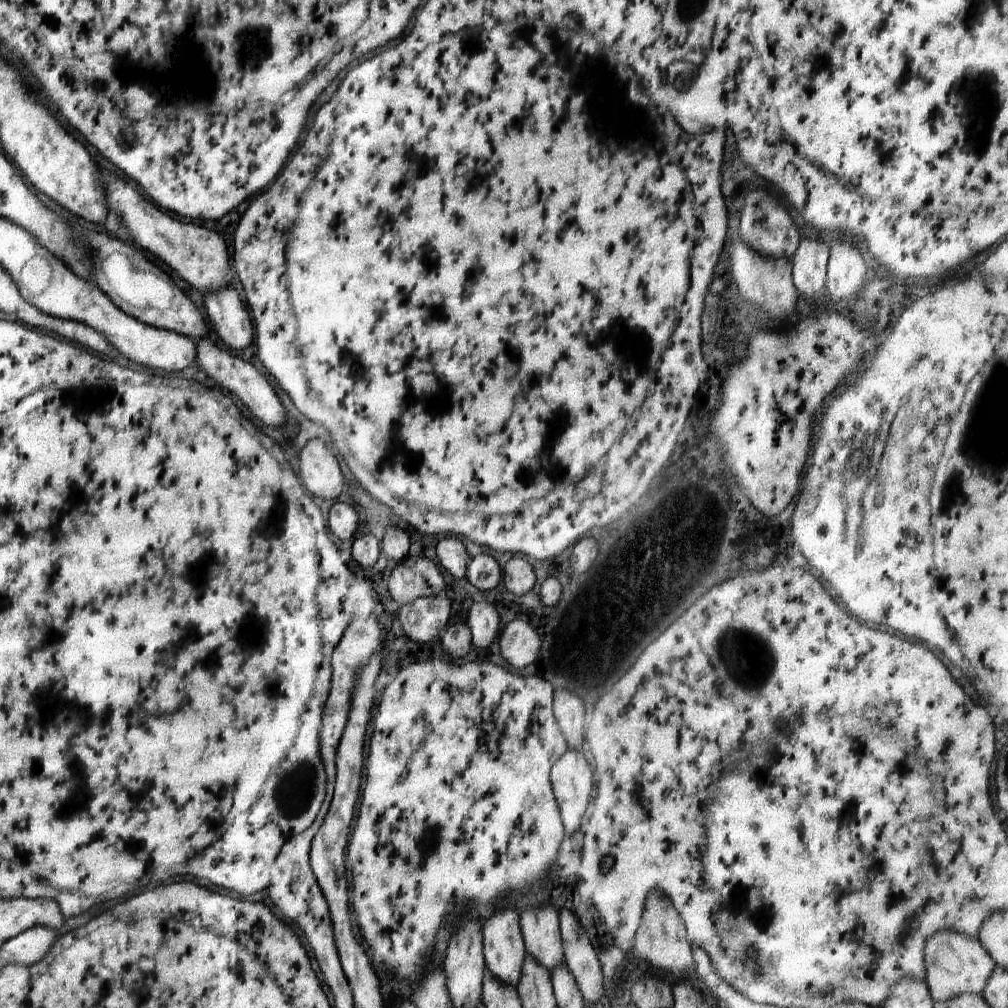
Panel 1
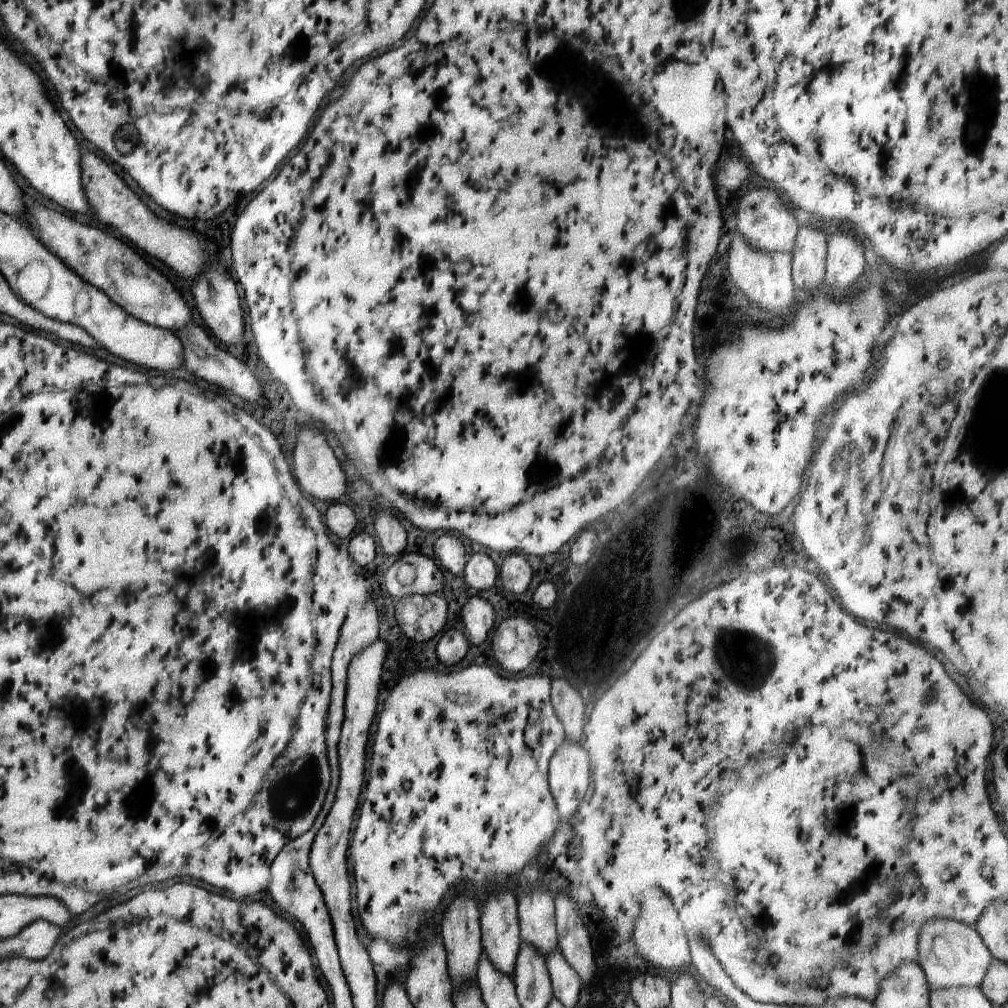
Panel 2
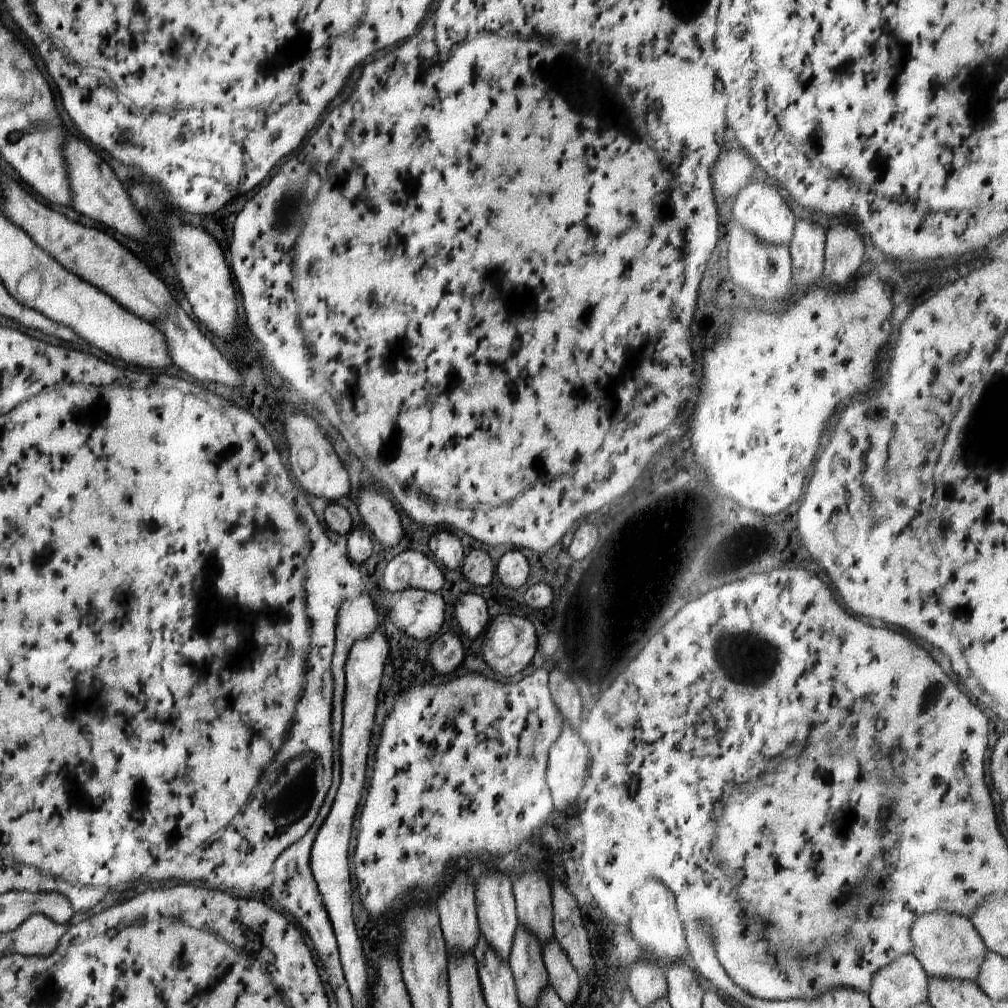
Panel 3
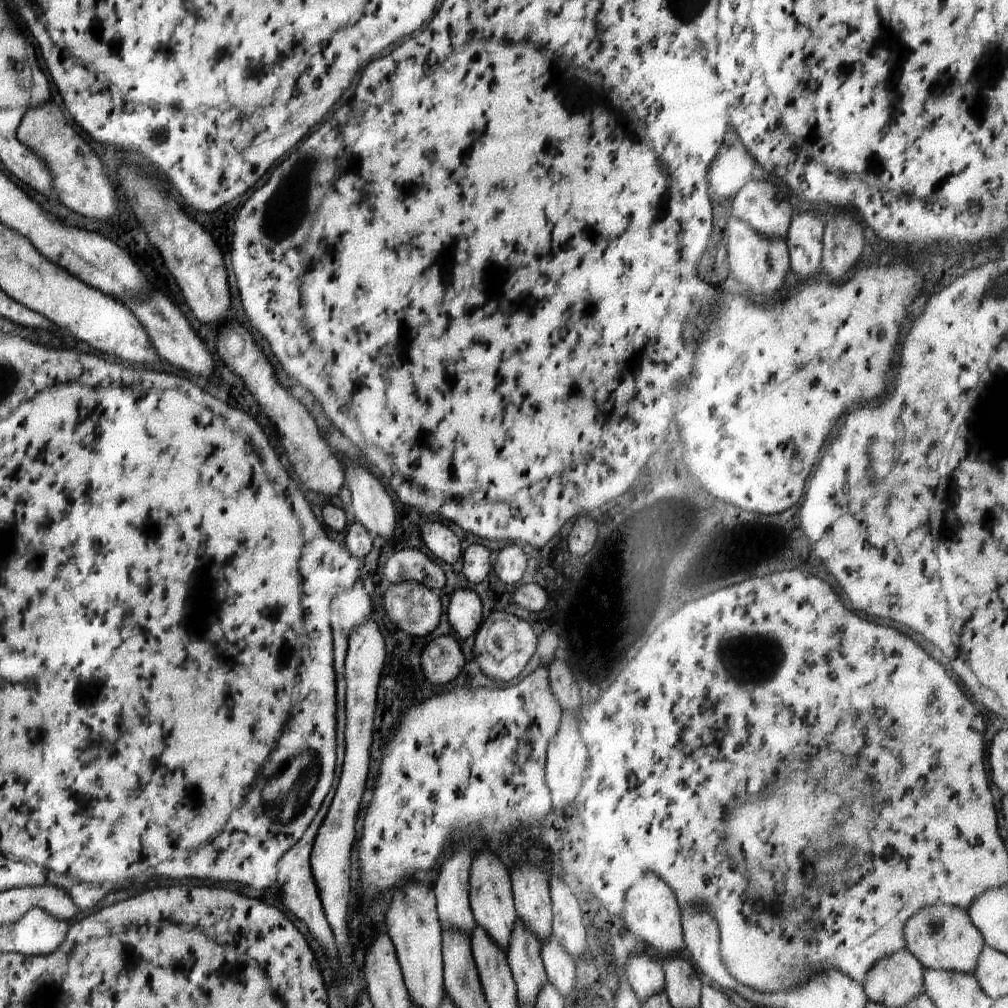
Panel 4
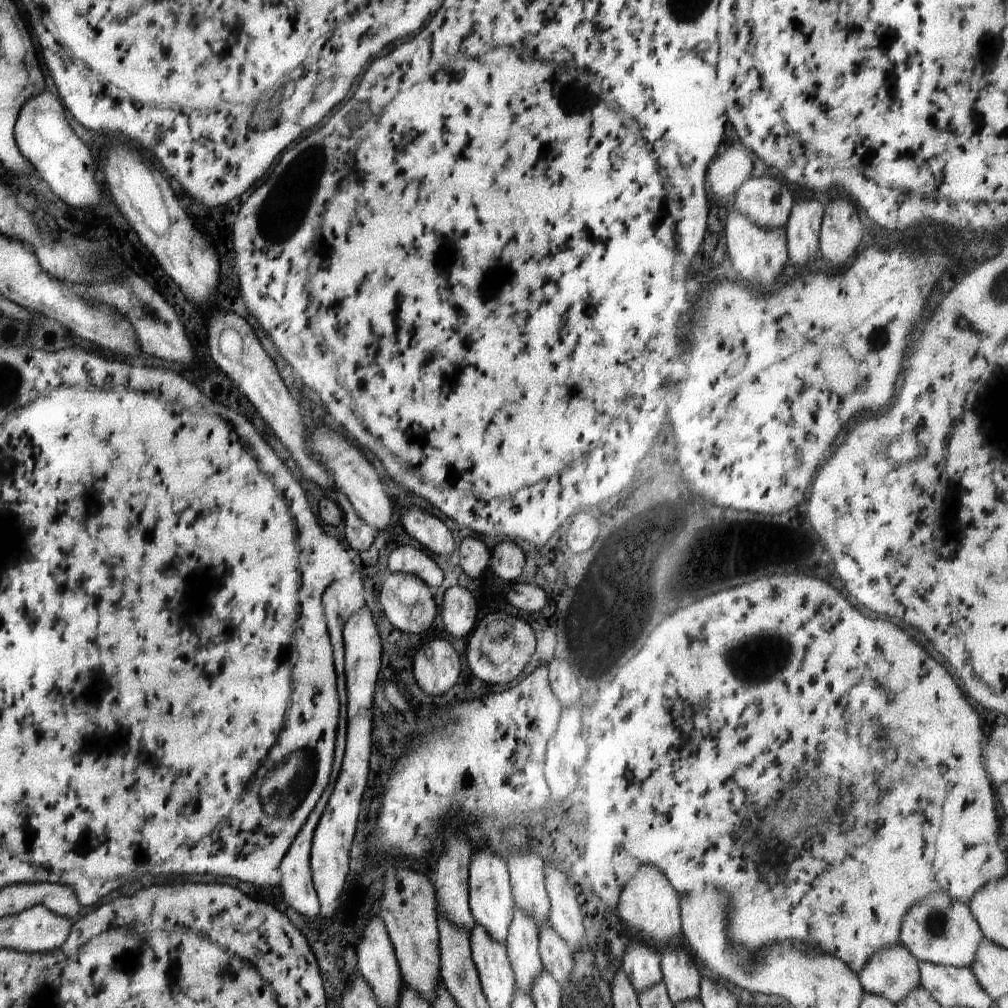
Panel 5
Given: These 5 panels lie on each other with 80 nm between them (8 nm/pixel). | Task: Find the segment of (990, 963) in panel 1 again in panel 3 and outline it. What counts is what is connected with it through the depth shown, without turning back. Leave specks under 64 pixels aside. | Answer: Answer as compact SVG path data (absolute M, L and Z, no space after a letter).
M943 910L921 914L912 923L910 940L911 953L920 961L928 978L950 977L975 981L988 952L982 937L967 916Z

